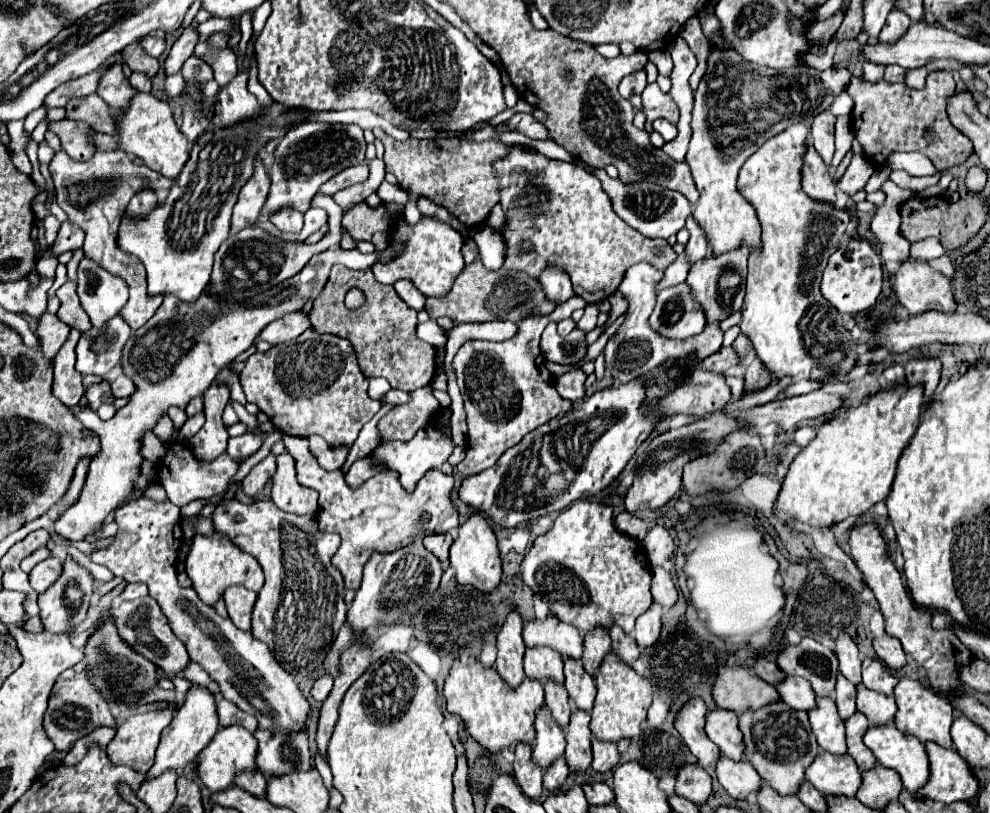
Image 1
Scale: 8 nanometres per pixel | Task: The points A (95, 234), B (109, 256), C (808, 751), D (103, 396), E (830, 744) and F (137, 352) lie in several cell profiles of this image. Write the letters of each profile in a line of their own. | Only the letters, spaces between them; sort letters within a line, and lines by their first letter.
A B
C
D
E
F

